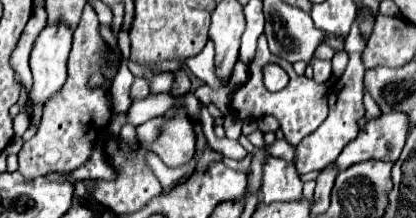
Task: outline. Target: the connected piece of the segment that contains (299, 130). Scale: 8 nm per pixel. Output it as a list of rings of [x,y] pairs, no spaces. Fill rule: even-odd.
[[[261,34],[257,40],[257,49],[253,61],[275,61],[277,65],[280,65],[289,73],[289,83],[287,83],[287,87],[283,87],[277,93],[267,91],[263,87],[263,65],[265,63],[251,63],[249,65],[247,83],[237,87],[233,91],[233,95],[231,95],[231,111],[233,111],[233,115],[237,115],[243,121],[259,119],[259,117],[265,117],[265,115],[273,115],[281,123],[287,141],[297,145],[305,135],[313,133],[313,129],[317,129],[327,117],[327,89],[325,89],[325,85],[319,85],[319,83],[315,83],[313,79],[309,79],[305,75],[297,75],[293,71],[291,63],[287,63],[287,60],[273,55],[269,51],[268,42],[264,34]]]

